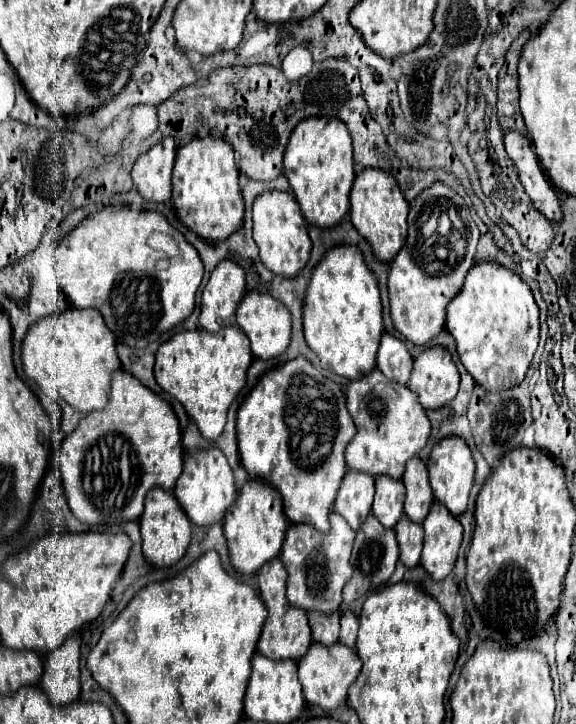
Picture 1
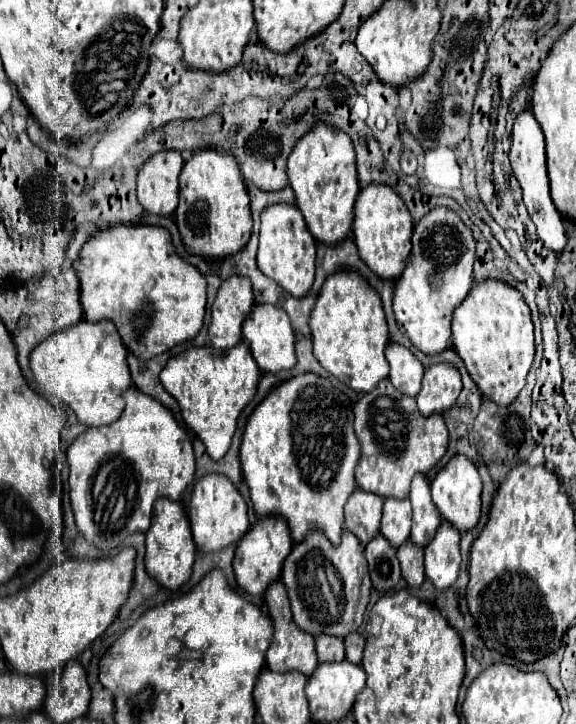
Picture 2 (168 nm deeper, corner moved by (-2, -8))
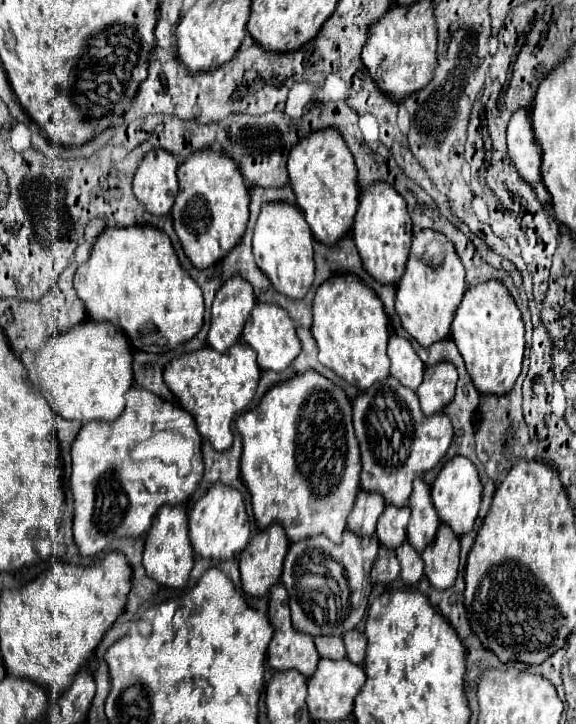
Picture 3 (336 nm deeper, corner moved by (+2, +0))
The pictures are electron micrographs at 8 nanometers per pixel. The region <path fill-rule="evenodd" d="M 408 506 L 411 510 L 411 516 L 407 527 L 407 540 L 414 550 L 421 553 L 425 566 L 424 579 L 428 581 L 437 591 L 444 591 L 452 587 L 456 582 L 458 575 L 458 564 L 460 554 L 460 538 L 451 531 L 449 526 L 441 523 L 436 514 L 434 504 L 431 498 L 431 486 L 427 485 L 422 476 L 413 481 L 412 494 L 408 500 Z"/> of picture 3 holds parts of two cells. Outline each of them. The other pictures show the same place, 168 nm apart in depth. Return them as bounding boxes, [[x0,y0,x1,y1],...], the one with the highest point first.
[[407,476,441,553],[421,523,460,591]]

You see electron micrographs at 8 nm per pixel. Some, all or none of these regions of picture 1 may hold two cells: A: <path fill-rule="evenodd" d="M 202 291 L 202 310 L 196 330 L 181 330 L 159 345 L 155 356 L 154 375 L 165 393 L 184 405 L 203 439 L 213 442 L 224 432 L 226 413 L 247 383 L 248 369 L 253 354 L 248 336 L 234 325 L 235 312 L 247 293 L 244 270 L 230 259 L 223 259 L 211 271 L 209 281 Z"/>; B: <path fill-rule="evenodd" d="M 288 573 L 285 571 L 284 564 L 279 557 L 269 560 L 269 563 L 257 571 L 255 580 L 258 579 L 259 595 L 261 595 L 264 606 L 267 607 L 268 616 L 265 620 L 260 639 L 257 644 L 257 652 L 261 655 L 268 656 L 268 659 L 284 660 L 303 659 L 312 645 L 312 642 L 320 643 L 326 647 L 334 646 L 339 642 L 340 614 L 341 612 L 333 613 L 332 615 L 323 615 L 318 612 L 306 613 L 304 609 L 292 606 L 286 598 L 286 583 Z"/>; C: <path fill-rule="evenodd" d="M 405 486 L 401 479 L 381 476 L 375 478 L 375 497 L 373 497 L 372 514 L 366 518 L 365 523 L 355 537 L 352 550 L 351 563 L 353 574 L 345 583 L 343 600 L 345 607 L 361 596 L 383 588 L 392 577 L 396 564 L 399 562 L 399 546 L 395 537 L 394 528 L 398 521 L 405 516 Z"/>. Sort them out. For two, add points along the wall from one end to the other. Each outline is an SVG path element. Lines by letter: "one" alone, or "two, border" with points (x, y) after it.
A: two, border (233, 325), (224, 326), (215, 332), (199, 328)
B: two, border (307, 613), (309, 627), (312, 641)
C: two, border (372, 513), (384, 526), (393, 530)

